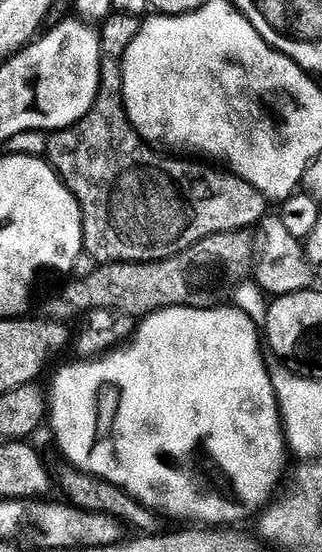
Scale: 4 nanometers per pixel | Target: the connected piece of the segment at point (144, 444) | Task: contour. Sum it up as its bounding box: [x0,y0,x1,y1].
[46,306,290,525]

